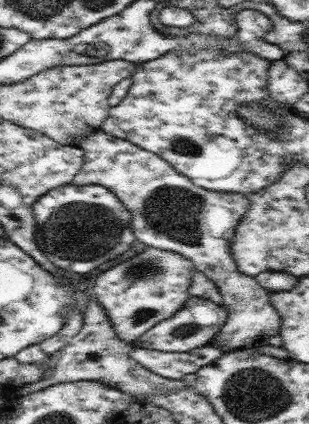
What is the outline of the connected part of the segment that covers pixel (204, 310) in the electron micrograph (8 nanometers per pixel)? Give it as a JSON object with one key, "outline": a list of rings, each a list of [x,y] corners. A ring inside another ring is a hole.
{"outline":[[[189,296],[184,309],[180,308],[176,313],[176,319],[180,325],[186,325],[178,329],[170,329],[170,319],[160,321],[151,327],[140,339],[132,341],[134,348],[156,349],[158,351],[172,351],[184,353],[196,350],[212,341],[213,337],[228,319],[228,308],[222,304],[215,304],[211,299]]]}

